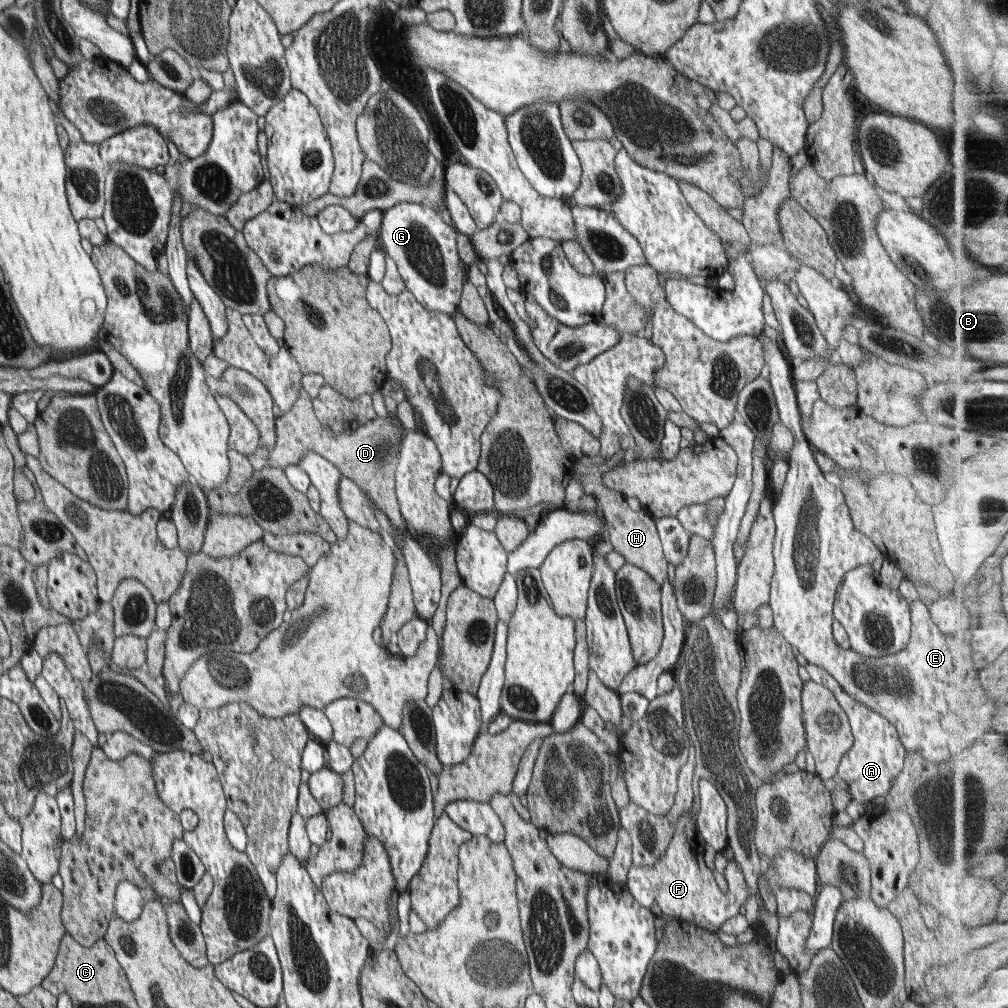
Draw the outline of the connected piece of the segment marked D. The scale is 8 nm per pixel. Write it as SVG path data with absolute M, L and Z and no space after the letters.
M301 385L294 406L275 419L275 433L277 439L269 454L267 465L284 469L291 464L300 464L303 454L311 450L332 462L344 477L353 480L360 488L366 490L391 524L399 532L407 532L395 491L398 455L405 433L402 423L396 416L388 418L376 416L350 434L347 432L336 434L317 419L311 398Z

